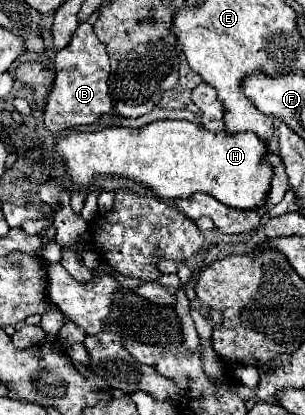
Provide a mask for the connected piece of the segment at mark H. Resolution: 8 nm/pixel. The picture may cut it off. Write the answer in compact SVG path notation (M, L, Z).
M153 121L147 123L139 129L131 127L107 127L101 131L91 131L91 133L71 133L67 137L57 139L55 151L63 157L67 173L77 181L81 189L91 187L95 175L115 175L123 179L133 179L137 183L143 183L149 187L157 197L161 199L177 199L185 197L189 199L191 195L203 191L221 201L227 207L233 209L259 209L267 201L269 193L269 181L273 177L273 167L269 167L263 159L269 153L267 141L259 139L255 133L227 133L219 131L213 133L205 129L203 125L191 123L191 121Z

